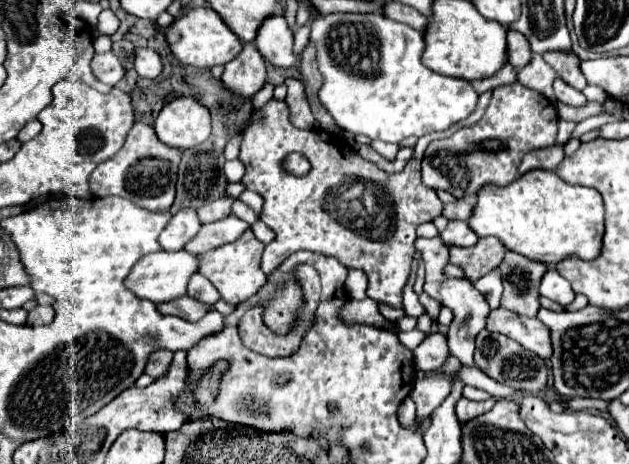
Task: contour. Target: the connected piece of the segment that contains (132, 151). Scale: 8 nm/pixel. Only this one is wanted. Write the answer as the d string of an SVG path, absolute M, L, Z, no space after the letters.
M135 122L119 154L115 154L115 158L99 164L93 170L89 186L93 196L97 198L121 196L145 210L167 212L171 208L171 202L175 200L175 174L179 162L181 162L181 150L171 150L169 146L163 146L153 126Z

